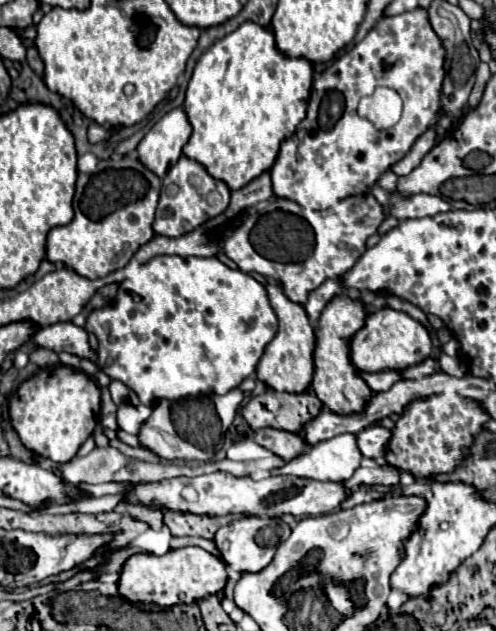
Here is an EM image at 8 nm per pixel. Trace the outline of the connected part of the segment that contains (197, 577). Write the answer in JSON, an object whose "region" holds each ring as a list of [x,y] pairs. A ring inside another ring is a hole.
{"region":[[[200,547],[172,549],[166,555],[136,553],[126,559],[118,579],[118,593],[130,603],[154,603],[160,608],[169,608],[176,603],[192,603],[204,595],[212,595],[224,589],[228,581],[226,565],[222,559]]]}

